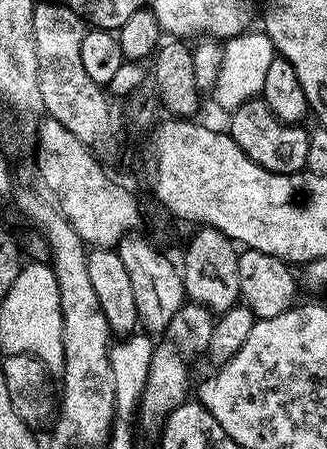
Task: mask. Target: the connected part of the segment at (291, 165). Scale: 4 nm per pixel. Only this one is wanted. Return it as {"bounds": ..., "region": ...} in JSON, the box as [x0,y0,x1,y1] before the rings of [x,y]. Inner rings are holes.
{"bounds":[230,96,309,174],"region":[[[262,96],[250,98],[236,110],[230,111],[231,139],[261,168],[278,174],[297,174],[307,170],[307,157],[309,156],[309,133],[299,124],[283,122],[273,114],[269,104],[265,104]]]}

